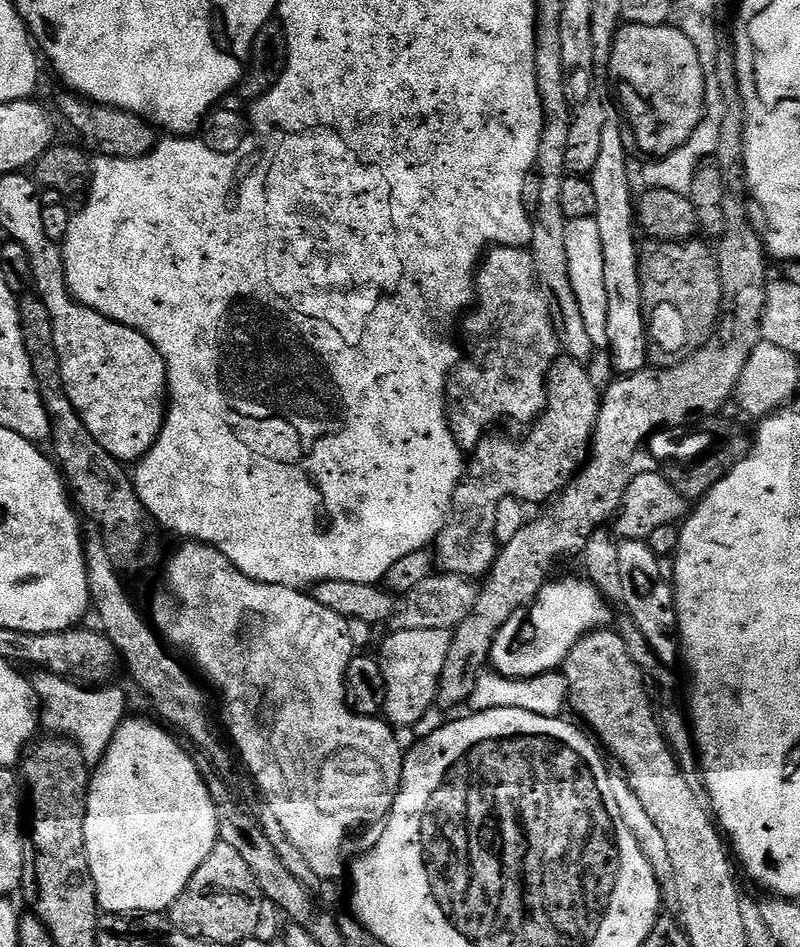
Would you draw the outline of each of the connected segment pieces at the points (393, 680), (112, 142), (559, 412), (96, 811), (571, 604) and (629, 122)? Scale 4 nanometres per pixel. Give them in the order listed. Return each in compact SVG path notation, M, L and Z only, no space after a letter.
M402 630L392 632L384 640L378 651L378 659L382 666L382 674L386 678L386 702L383 715L387 723L395 727L413 727L426 714L428 708L436 704L436 691L442 674L442 666L446 666L446 654L450 654L452 632L449 630Z
M64 90L60 96L60 112L68 119L68 124L81 136L83 147L93 153L110 158L137 160L151 152L158 143L153 125L121 108L111 108L105 104L93 104L87 98L81 98L71 90Z
M560 355L552 363L548 375L548 407L527 429L528 437L515 444L508 436L485 435L479 446L471 453L464 469L464 477L454 490L452 508L448 511L448 521L434 541L436 568L440 572L449 572L452 576L469 578L487 577L488 571L494 566L498 545L494 526L498 514L498 502L507 496L516 496L520 500L529 500L531 504L543 505L560 495L560 491L572 481L580 471L592 443L592 435L600 413L601 389L596 389L592 376L587 372L585 361L575 360L573 356Z
M125 718L88 781L86 854L96 897L108 914L167 913L220 840L216 803L200 773L200 764L192 761L167 727L152 720Z
M587 579L555 580L545 584L531 604L520 608L510 622L498 630L490 661L498 675L509 676L511 680L525 680L557 671L583 636L607 629L613 623L609 602Z
M671 23L663 24L662 26L638 26L637 24L624 24L617 34L616 41L612 44L612 57L608 60L608 76L616 83L615 103L620 109L621 117L626 121L626 132L630 137L631 143L640 152L645 152L646 155L652 156L648 158L659 158L668 156L674 150L678 150L685 142L694 134L694 130L702 122L704 117L704 106L707 104L707 84L704 81L704 70L702 62L699 60L699 52L695 49L694 43L690 42L690 38L682 32L677 26Z

